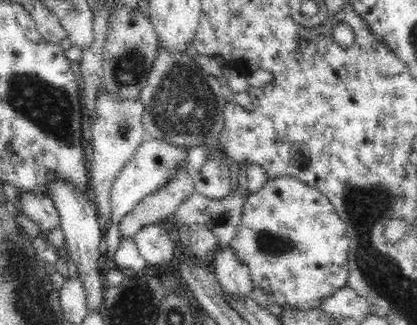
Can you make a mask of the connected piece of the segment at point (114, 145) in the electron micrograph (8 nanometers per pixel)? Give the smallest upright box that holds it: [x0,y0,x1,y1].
[88,87,146,229]

